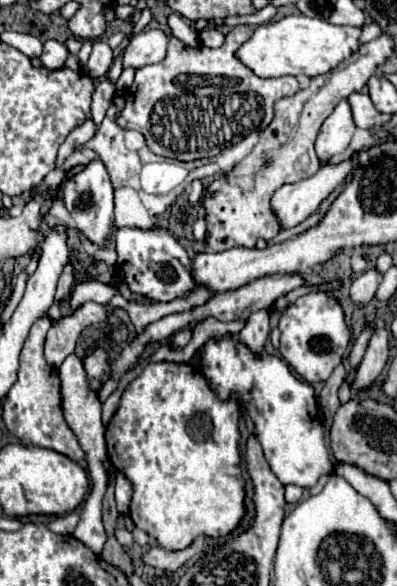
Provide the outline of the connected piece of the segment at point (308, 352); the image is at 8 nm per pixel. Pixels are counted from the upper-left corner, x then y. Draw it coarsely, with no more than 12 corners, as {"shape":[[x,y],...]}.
{"shape":[[309,292],[279,318],[281,356],[311,384],[351,340],[343,308]]}

